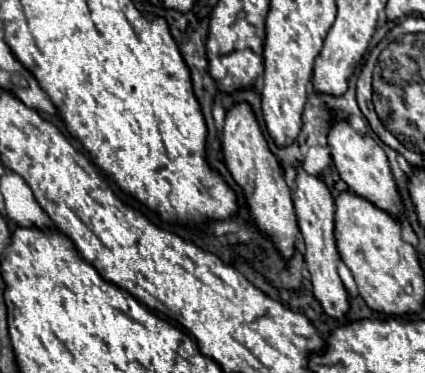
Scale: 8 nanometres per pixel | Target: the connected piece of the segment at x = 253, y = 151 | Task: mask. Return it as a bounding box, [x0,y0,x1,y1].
[221,102,299,256]

